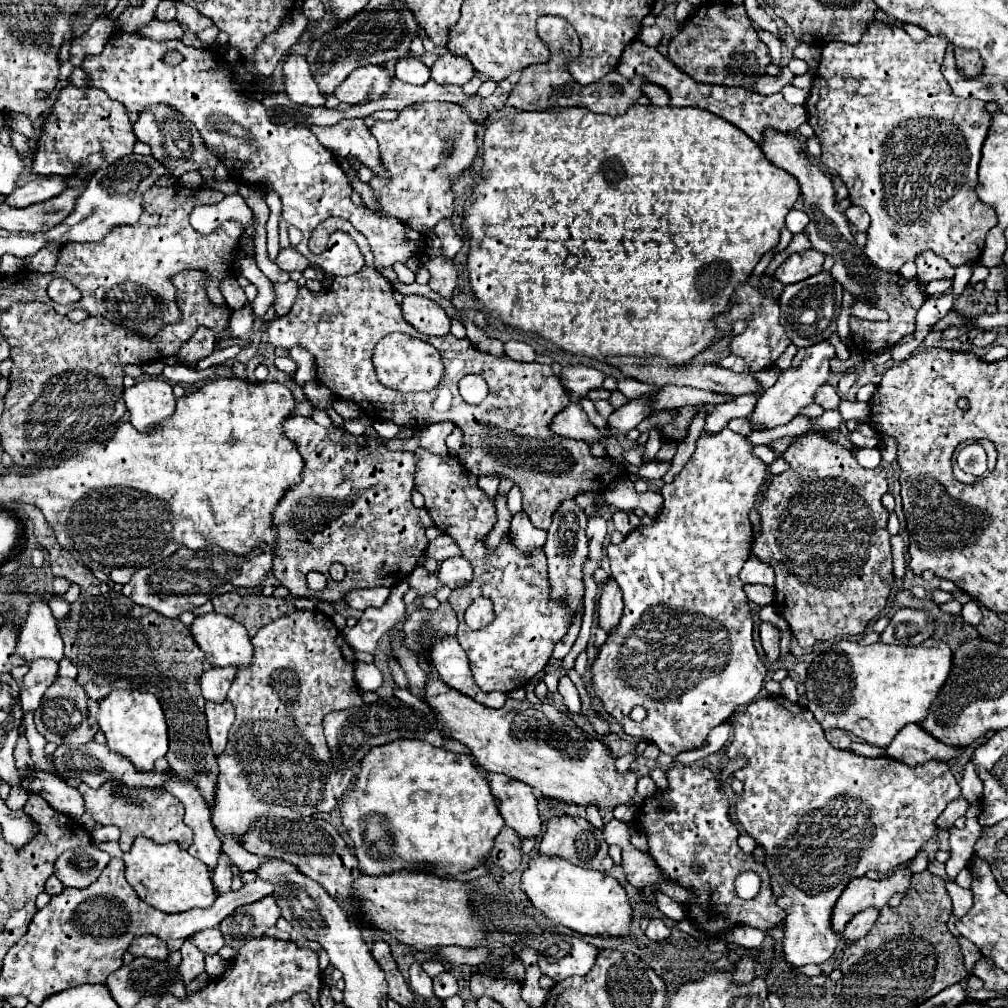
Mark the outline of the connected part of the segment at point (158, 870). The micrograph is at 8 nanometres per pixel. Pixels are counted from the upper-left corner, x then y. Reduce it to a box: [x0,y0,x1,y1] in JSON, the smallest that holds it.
[123,836,217,914]

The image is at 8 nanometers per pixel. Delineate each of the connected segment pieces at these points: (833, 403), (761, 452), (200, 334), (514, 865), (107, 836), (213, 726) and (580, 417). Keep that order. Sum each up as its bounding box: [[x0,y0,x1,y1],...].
[[815,384,841,410],[753,445,776,464],[177,328,215,364],[489,828,521,872],[91,826,121,844],[205,700,235,756],[551,402,599,444]]

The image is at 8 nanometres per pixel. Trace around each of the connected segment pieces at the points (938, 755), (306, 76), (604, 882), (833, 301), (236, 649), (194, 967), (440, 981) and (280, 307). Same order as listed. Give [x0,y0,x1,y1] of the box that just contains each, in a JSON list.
[[887,724,961,766],[283,54,325,106],[521,854,631,936],[779,272,843,348],[189,612,253,666],[179,940,205,984],[433,972,457,1000],[274,280,299,316]]

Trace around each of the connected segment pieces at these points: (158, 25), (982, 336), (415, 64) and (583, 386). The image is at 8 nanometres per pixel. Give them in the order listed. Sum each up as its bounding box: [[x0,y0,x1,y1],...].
[[139,20,183,40],[973,330,997,348],[395,56,431,84],[561,364,605,400]]

